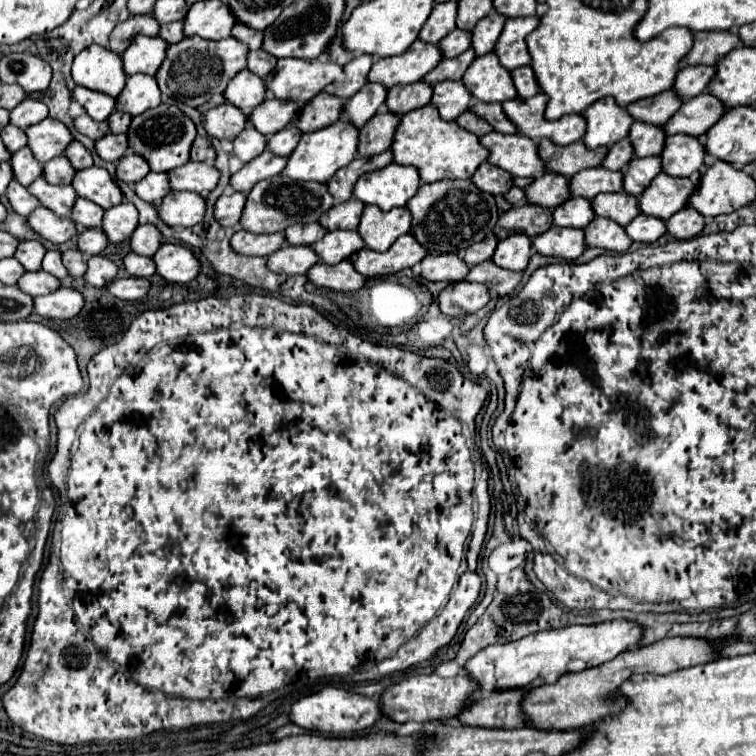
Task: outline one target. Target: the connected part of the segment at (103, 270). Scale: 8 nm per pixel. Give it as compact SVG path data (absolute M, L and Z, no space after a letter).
M91 255L87 257L87 271L83 279L93 287L103 287L105 283L117 277L117 265L109 261L105 255Z

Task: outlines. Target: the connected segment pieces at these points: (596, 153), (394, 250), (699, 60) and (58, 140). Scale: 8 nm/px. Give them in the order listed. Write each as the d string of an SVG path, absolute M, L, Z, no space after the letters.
M543 139L539 143L539 157L545 163L545 169L563 177L573 177L581 169L599 167L603 157L607 155L607 147L599 149L587 149L581 141L571 143L567 147L555 147L555 143L549 143L549 139Z
M403 235L399 237L391 249L383 253L375 253L367 247L357 251L357 259L353 257L353 267L363 275L363 277L381 277L381 275L391 275L401 269L417 265L425 257L425 249L413 239L413 235Z
M729 31L693 33L693 47L687 53L687 57L683 57L681 65L715 65L735 47L741 47L741 41L735 33Z
M43 119L41 123L31 125L25 129L25 135L31 153L39 163L47 163L49 159L61 155L67 143L73 141L69 129L55 119Z

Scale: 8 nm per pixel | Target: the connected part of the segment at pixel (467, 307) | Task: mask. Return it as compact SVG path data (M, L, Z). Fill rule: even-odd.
M469 281L449 283L437 297L439 309L447 317L465 317L469 313L475 313L485 307L489 299L491 295L485 285Z

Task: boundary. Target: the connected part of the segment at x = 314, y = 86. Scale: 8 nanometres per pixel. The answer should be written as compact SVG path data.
M277 59L275 71L267 79L267 91L275 99L289 99L299 105L313 99L325 85L339 79L343 67L327 61L303 61L303 59Z

